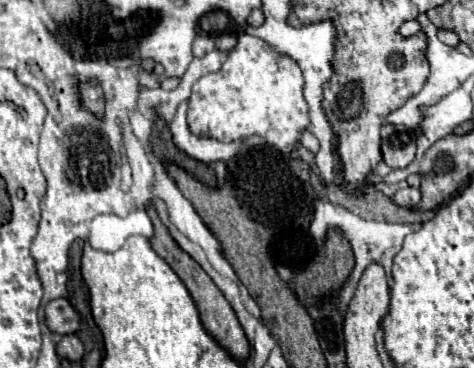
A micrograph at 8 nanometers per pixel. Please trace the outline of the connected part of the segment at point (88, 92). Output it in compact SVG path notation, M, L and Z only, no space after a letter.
M86 80L78 84L80 90L80 102L86 110L90 110L94 116L102 118L104 116L104 94L102 88L96 80Z

